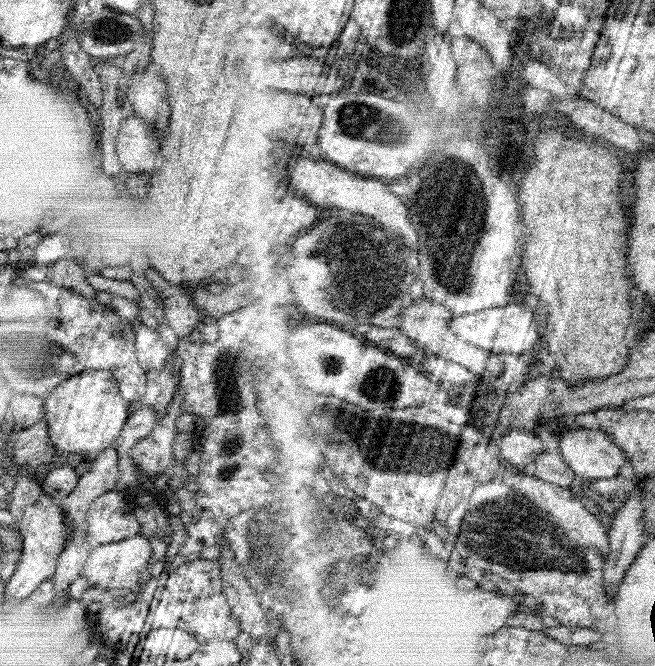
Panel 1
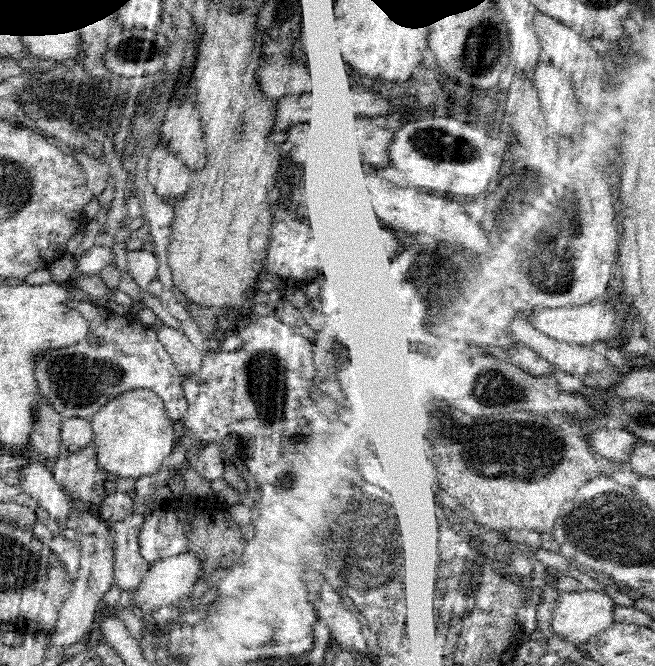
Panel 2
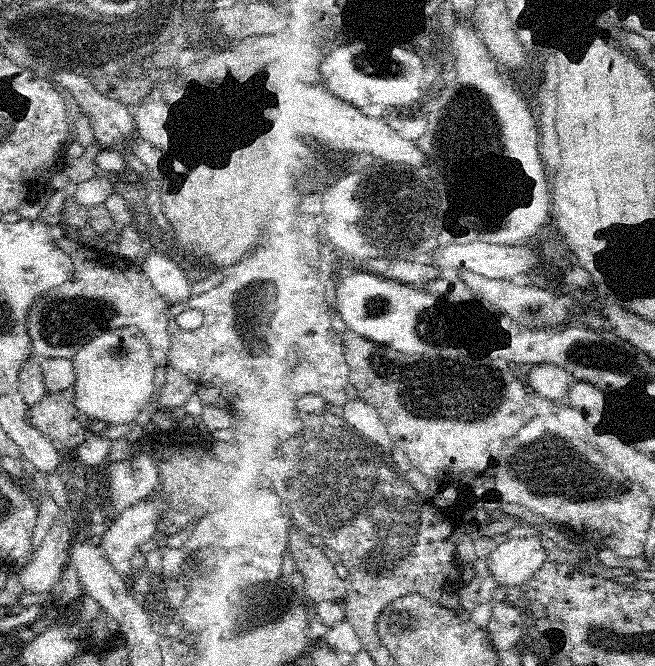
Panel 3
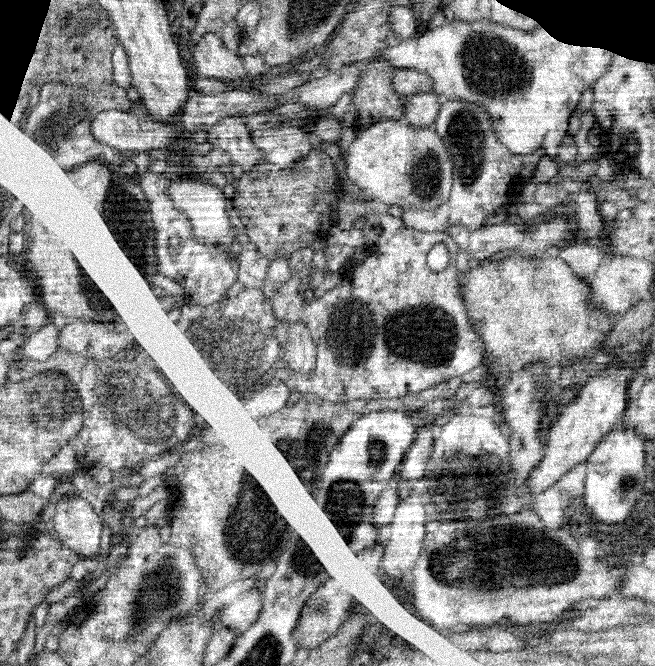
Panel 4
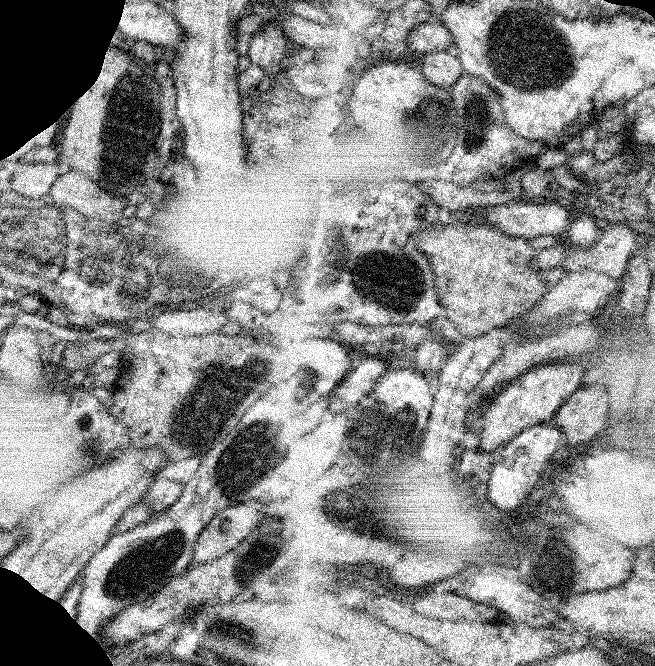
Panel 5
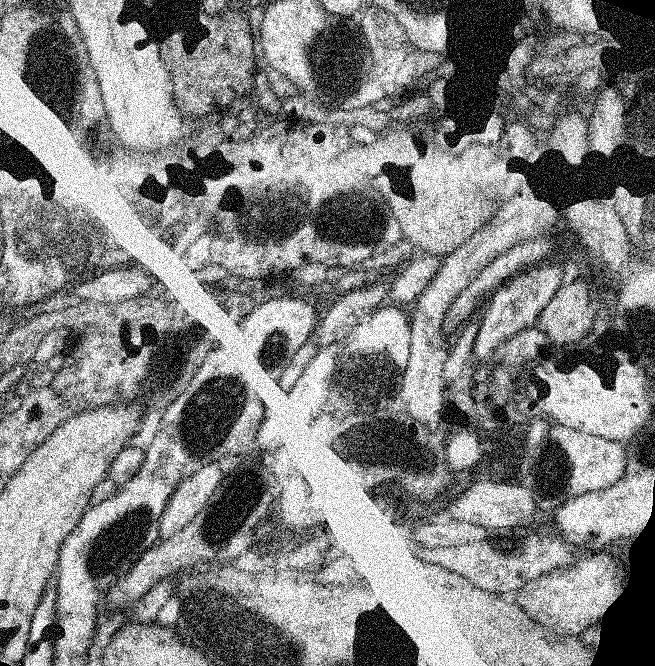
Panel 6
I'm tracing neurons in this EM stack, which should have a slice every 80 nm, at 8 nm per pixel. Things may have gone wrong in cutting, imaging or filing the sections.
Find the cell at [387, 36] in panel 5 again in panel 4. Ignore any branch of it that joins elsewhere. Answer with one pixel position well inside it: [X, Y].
[374, 101]

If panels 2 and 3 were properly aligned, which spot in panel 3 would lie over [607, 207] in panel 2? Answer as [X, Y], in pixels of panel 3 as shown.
[538, 146]

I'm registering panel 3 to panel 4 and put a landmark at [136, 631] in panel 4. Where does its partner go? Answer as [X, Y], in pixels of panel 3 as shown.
[592, 482]

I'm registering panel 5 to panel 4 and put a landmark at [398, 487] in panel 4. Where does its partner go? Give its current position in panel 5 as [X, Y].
[319, 415]

